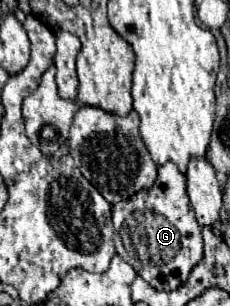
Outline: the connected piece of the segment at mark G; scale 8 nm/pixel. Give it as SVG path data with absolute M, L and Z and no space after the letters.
M166 162L158 168L158 178L150 190L140 190L130 200L114 204L112 222L118 256L154 290L176 290L176 286L188 280L192 266L204 258L202 228L186 196L186 178L174 162Z

